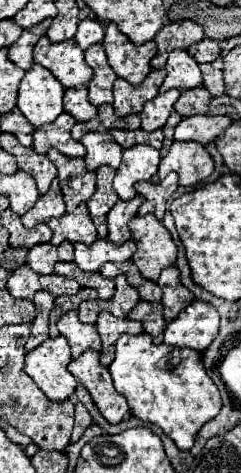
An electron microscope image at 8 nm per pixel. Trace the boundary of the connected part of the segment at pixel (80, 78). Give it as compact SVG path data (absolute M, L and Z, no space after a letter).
M43 36L35 44L33 58L37 64L47 68L65 88L87 84L93 78L93 70L83 60L83 50L75 44L75 40L53 44L47 36Z

